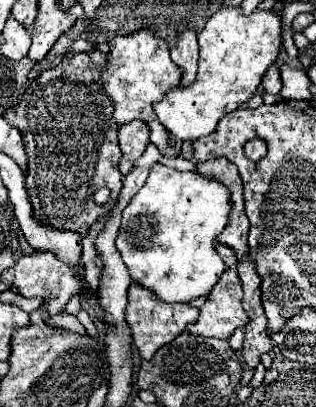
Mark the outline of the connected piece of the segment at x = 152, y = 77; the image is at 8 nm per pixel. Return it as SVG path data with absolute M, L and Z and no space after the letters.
M141 28L129 36L117 36L111 42L111 60L107 62L107 70L101 74L105 92L109 94L113 106L115 106L115 122L119 126L131 122L131 120L145 120L151 128L151 142L165 154L165 156L177 156L181 148L167 144L167 130L157 122L157 116L153 114L151 104L157 102L157 98L165 96L165 90L171 90L173 86L179 86L181 70L169 56L169 46L163 38L157 38L157 34L151 28Z

